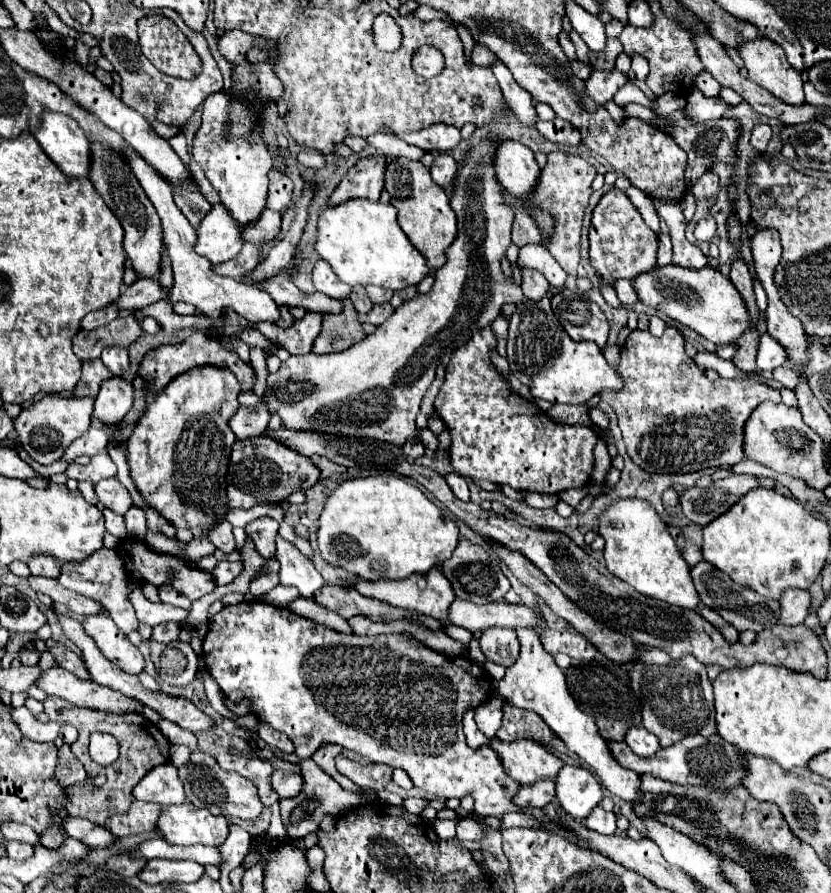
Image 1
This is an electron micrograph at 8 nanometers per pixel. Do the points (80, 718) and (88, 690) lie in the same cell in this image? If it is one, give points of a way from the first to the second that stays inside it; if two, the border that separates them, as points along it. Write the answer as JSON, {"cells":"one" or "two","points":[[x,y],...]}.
{"cells":"two","points":[[49,696],[65,699],[76,707],[95,709],[101,712],[140,712]]}

